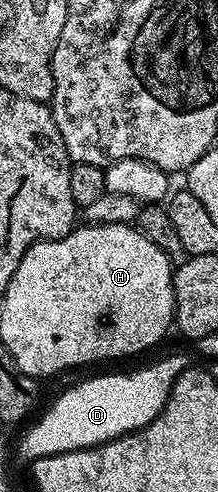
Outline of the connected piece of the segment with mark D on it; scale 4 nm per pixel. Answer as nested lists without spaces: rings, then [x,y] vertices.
[[[177,352],[174,356],[165,356],[158,364],[149,364],[146,368],[137,368],[134,372],[109,372],[106,376],[93,376],[90,380],[81,380],[70,386],[66,392],[61,392],[49,404],[49,409],[30,426],[21,440],[17,452],[26,462],[32,462],[60,452],[70,452],[80,448],[95,448],[105,444],[128,432],[137,432],[145,428],[161,413],[167,398],[171,394],[171,386],[175,386],[175,378],[183,374],[185,368],[190,367],[183,353]]]

